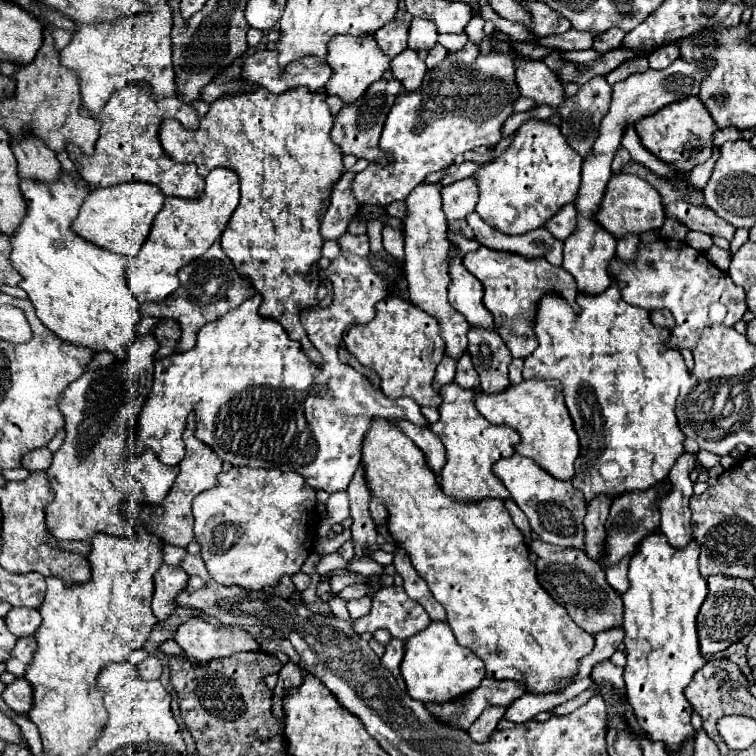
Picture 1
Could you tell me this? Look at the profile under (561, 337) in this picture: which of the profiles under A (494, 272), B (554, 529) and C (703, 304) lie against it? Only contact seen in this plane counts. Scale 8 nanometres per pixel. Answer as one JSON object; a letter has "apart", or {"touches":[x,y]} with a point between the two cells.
{"A":{"touches":[536,309]},"B":{"touches":[580,491]},"C":{"touches":[627,301]}}

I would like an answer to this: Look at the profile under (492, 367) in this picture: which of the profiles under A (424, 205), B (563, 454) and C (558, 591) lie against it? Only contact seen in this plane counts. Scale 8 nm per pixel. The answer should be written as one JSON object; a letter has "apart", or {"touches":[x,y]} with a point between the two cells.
{"A":{"touches":[467,339]},"B":{"touches":[495,392]},"C":"apart"}

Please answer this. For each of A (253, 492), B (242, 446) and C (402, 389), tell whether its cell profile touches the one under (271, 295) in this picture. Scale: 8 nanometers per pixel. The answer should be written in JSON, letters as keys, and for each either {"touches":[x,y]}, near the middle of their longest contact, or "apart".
{"A":"apart","B":{"touches":[287,332]},"C":"apart"}

